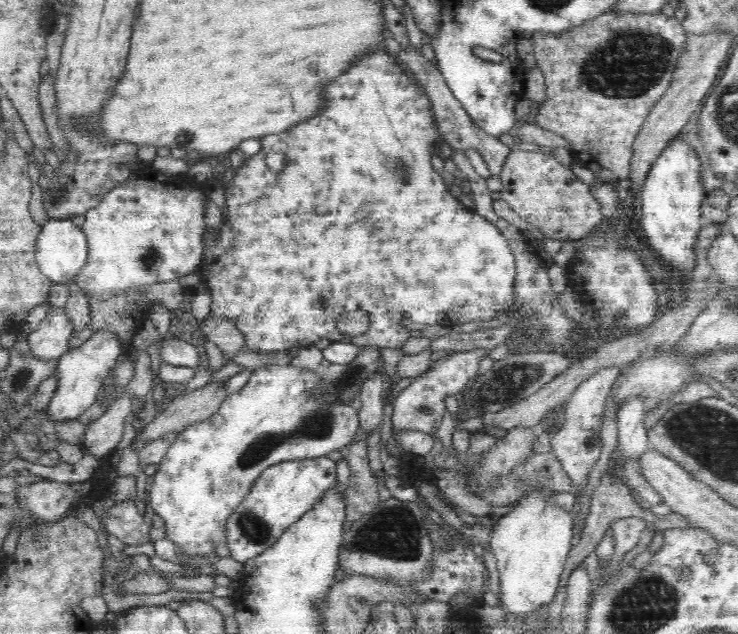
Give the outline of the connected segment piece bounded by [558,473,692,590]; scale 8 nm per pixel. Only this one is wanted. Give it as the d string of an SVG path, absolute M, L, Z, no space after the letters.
M610 473L602 474L600 484L598 484L598 487L594 489L591 496L589 513L585 518L581 536L576 542L576 545L569 552L568 558L566 559L565 569L560 575L560 582L558 582L560 590L567 585L571 572L582 563L584 558L586 558L590 552L597 548L597 545L602 540L604 532L610 528L610 524L612 524L615 520L628 517L640 517L646 521L646 527L654 528L655 534L658 530L668 530L673 528L685 529L686 527L692 527L689 520L687 518L682 518L681 514L672 511L666 515L653 515L649 509L640 507L636 499L637 496L632 492L632 490L630 490L630 487L622 481L622 479L617 478L614 474Z

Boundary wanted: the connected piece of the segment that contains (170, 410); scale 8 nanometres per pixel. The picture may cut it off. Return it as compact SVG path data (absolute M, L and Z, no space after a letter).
M226 381L206 384L186 394L179 392L151 422L138 427L138 440L150 443L167 433L180 435L187 426L216 414L228 394L223 385Z

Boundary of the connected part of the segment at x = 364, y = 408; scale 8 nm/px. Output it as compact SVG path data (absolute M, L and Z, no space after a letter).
M376 372L368 376L368 380L362 384L362 390L358 396L361 401L361 410L358 417L360 430L370 436L374 430L378 430L384 420L384 399L387 392L384 391L383 374Z

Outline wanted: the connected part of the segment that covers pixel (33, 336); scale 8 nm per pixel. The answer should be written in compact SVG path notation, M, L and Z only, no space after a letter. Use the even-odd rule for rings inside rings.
M49 305L46 318L42 319L34 332L26 336L30 354L42 360L59 360L70 350L69 338L74 331L64 309Z

